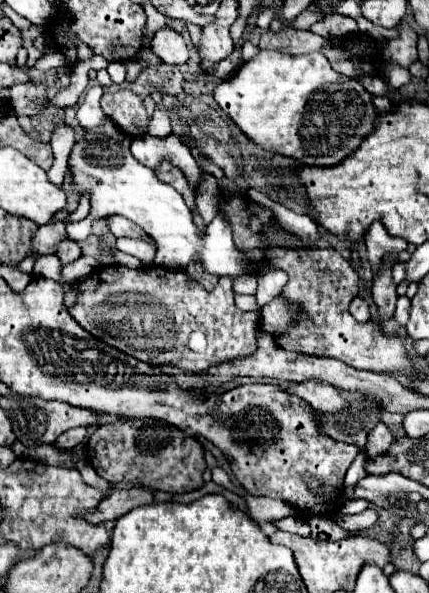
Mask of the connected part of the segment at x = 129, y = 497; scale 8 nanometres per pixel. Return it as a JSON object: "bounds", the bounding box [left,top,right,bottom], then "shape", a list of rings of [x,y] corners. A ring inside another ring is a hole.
{"bounds":[85,488,153,526],"shape":[[[111,488],[111,494],[97,506],[97,510],[85,514],[85,520],[95,526],[103,522],[113,522],[121,518],[123,514],[127,514],[129,510],[143,506],[143,504],[151,504],[151,502],[153,502],[153,494],[147,490]]]}

